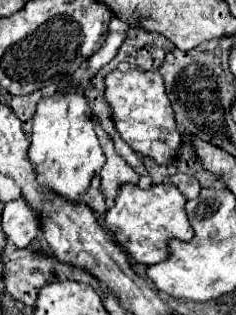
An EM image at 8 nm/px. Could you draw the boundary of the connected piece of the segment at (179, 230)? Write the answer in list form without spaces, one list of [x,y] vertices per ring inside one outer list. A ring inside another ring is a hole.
[[[169,182],[153,184],[149,190],[141,190],[135,184],[125,184],[119,190],[115,206],[107,212],[107,228],[117,236],[119,244],[141,264],[157,264],[167,260],[169,240],[185,240],[193,238],[193,228],[185,214],[187,198]]]

